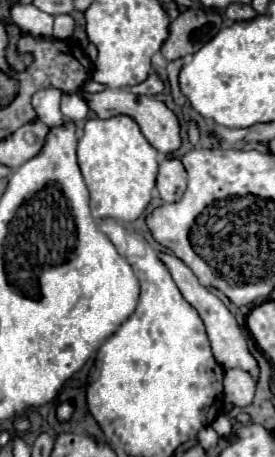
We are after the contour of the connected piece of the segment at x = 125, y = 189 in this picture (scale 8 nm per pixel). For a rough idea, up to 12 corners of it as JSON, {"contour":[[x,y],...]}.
{"contour":[[134,118],[88,120],[78,164],[94,218],[132,222],[158,152]]}

